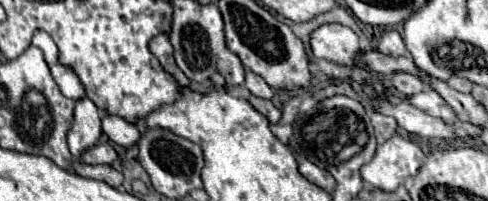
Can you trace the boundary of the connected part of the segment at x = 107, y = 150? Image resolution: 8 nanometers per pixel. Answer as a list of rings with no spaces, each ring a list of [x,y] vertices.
[[[96,144],[94,148],[86,150],[80,156],[80,162],[84,162],[84,164],[112,164],[116,158],[118,156],[110,144]]]

